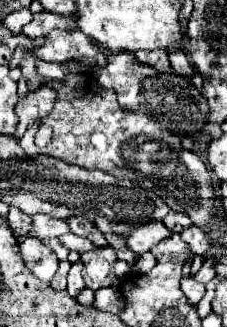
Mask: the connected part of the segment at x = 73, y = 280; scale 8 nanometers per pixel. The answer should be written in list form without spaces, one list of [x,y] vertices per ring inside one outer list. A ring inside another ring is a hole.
[[[77,261],[77,263],[71,265],[71,269],[69,269],[69,273],[67,273],[67,293],[69,293],[71,297],[75,297],[75,295],[85,287],[85,281],[83,281],[83,277],[81,277],[81,269],[83,269],[83,263]]]

